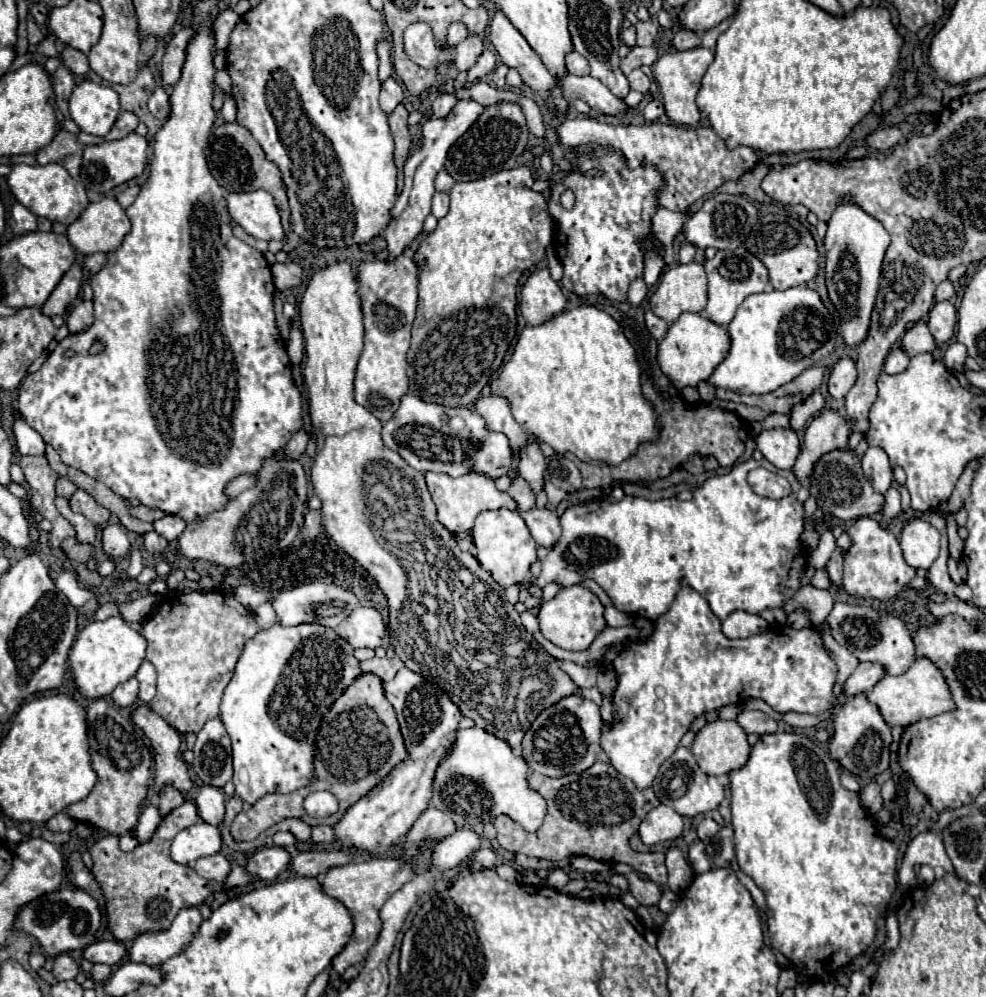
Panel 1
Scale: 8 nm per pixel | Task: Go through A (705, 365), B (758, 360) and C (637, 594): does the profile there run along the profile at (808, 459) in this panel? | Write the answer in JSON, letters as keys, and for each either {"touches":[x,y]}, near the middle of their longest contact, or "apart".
{"A":"apart","B":"apart","C":{"touches":[795,476]}}

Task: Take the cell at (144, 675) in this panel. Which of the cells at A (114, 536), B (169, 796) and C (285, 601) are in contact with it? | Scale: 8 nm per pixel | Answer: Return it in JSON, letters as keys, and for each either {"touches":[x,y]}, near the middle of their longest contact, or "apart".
{"A":"apart","B":"apart","C":"apart"}

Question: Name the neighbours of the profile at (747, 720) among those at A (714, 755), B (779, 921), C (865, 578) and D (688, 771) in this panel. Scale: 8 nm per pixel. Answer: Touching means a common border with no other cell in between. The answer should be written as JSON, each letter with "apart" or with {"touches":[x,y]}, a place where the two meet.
{"A":{"touches":[741,727]},"B":{"touches":[769,732]},"C":"apart","D":"apart"}

